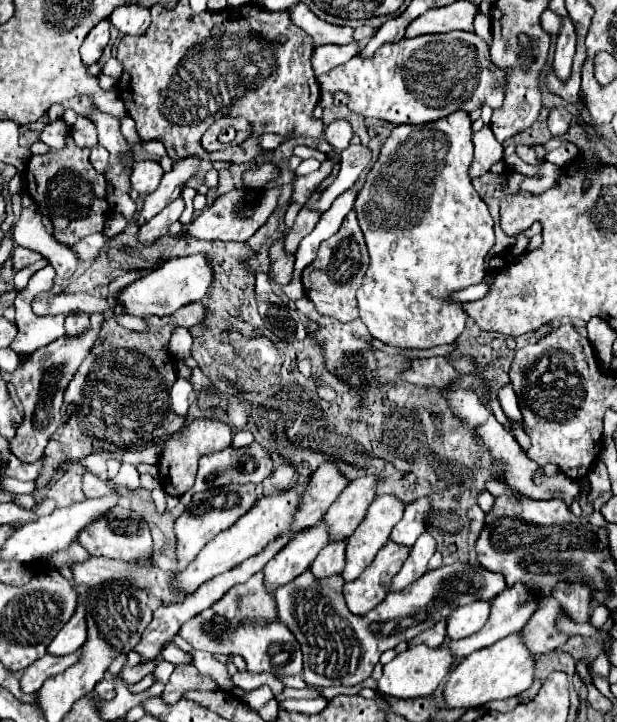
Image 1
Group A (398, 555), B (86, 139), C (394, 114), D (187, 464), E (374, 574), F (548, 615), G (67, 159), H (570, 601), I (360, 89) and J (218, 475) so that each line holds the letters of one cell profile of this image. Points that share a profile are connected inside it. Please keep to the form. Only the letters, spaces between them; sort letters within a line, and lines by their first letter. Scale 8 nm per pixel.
A E
B
C I
D
F
G
H
J

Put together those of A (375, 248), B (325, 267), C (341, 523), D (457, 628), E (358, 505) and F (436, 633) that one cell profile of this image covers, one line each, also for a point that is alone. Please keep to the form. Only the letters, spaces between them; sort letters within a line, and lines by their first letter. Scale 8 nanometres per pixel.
A
B
C E
D
F

